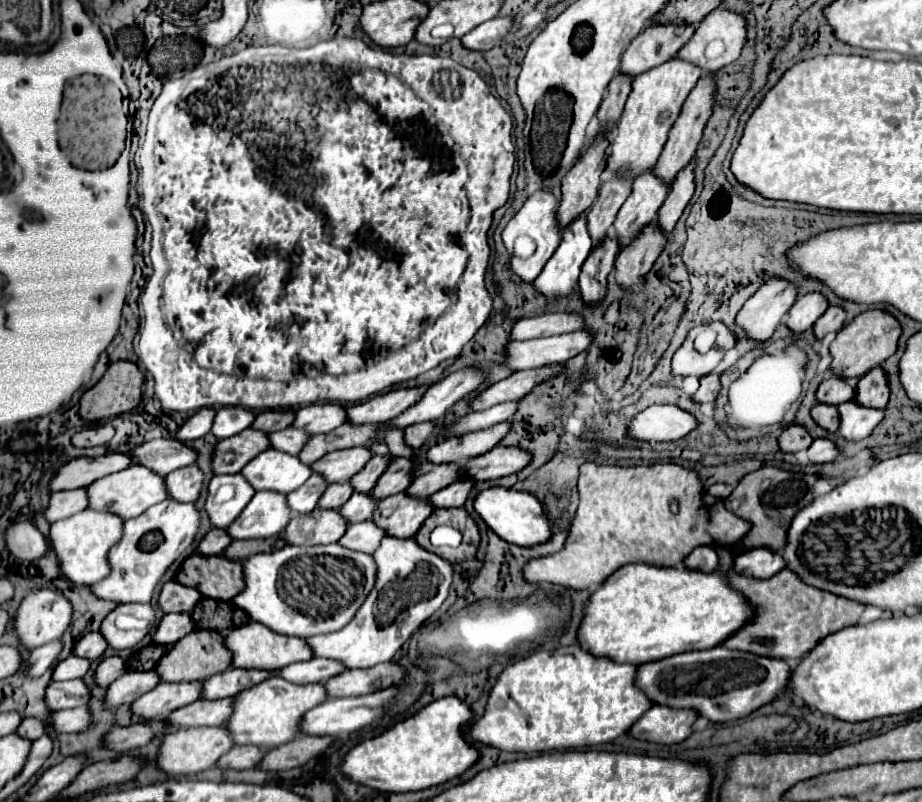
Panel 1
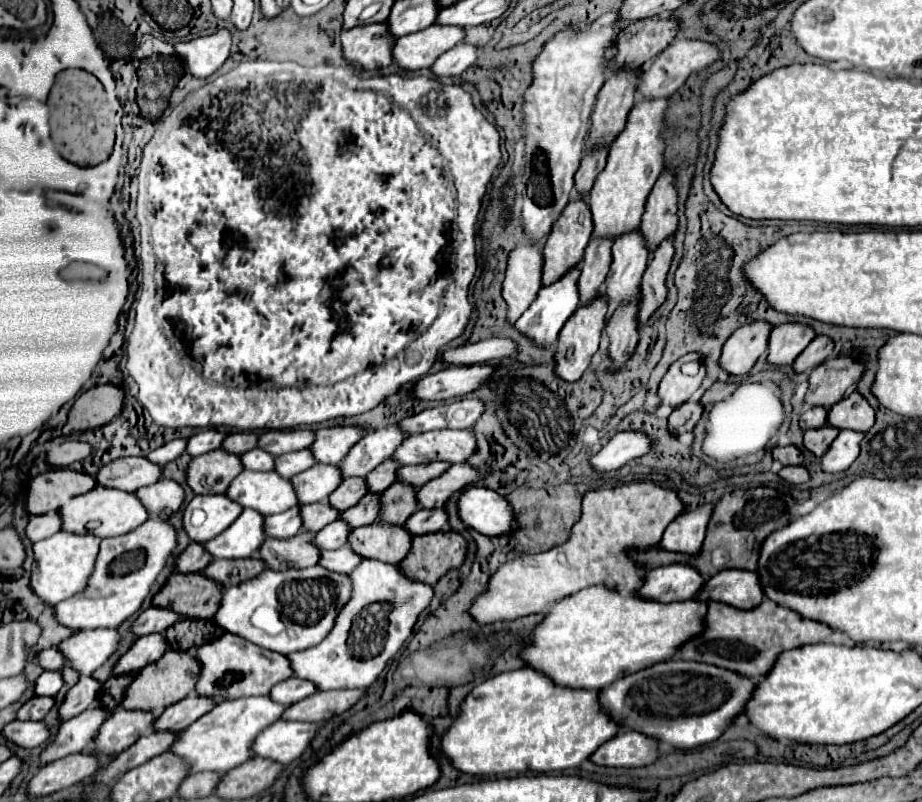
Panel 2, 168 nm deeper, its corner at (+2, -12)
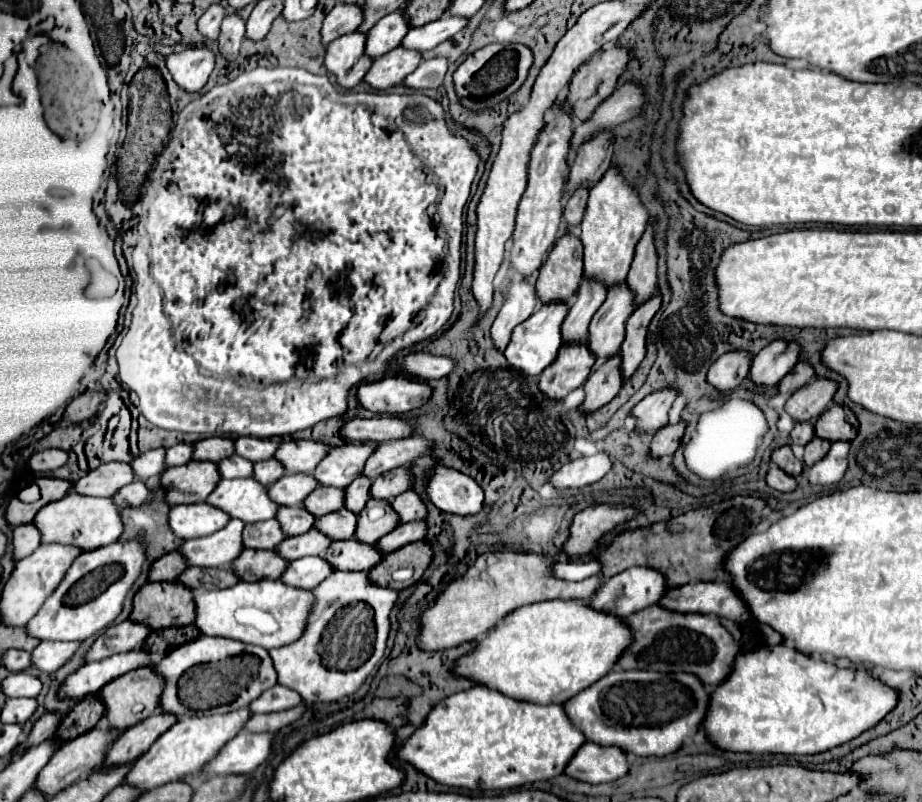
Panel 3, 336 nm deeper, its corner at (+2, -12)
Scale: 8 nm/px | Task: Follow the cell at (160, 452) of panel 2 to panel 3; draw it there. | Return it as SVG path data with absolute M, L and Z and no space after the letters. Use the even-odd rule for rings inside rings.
M152 449L146 451L142 455L138 455L132 463L130 463L134 477L140 481L146 481L152 475L160 475L166 467L164 467L164 449Z

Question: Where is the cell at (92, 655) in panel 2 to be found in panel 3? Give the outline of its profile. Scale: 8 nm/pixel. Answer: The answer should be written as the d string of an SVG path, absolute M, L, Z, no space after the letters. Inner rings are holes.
M42 641L32 651L32 667L44 673L54 673L58 667L62 667L74 651L80 647L80 643L64 643L64 641Z

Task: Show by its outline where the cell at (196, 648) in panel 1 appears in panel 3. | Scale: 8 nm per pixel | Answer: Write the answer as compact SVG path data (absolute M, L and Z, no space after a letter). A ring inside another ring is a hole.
M138 667L136 671L128 671L126 675L120 675L120 677L112 679L108 685L104 685L98 691L98 699L106 707L106 713L104 713L106 723L112 729L124 731L124 729L132 727L132 725L140 723L142 719L150 717L152 713L156 713L160 687L164 687L164 683L160 683L160 677L150 667Z

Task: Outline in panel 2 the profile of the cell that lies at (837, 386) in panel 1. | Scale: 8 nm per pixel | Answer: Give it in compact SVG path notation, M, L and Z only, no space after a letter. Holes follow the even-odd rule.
M814 407L802 413L800 417L800 427L802 429L816 429L816 427L824 427L826 425L826 409L824 407Z

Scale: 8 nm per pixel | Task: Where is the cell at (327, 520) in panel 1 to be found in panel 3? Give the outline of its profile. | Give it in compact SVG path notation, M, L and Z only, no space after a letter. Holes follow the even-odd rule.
M244 549L232 563L232 571L240 581L254 583L264 579L280 579L286 565L288 561L282 559L280 555L274 555L274 551Z

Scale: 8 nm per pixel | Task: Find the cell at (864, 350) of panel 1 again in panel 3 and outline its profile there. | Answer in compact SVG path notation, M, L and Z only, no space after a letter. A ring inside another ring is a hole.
M814 379L812 383L808 383L800 391L796 391L786 401L784 409L798 423L802 423L802 421L814 423L824 413L824 409L832 403L834 391L836 391L836 383L832 383L828 379Z

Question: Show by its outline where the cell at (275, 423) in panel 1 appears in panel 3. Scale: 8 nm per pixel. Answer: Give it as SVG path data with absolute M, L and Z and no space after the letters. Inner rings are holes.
M208 437L208 439L200 439L192 445L192 459L194 461L218 463L220 459L226 459L232 453L234 453L232 439L226 439L226 437Z

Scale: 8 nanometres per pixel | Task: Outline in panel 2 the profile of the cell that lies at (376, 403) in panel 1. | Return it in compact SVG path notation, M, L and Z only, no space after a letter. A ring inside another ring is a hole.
M360 425L350 427L328 427L316 431L316 443L312 445L312 453L318 463L338 465L348 455L348 451L366 435L368 431Z

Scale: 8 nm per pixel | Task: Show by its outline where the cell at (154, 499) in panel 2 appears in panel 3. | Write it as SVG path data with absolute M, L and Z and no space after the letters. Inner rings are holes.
M134 481L134 483L124 485L120 491L116 491L116 495L112 499L118 507L138 507L148 497L150 497L148 487L144 487L142 481Z

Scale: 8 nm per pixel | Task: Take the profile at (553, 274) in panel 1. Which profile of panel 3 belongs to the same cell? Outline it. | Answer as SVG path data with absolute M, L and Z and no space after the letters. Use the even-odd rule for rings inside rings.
M552 303L552 307L544 307L540 311L536 311L530 319L526 319L524 323L520 323L520 327L516 327L516 331L512 333L512 341L504 351L504 357L508 359L508 363L522 371L524 375L540 375L558 355L558 349L562 345L560 339L560 323L564 321L564 315L568 313L568 305L566 303Z

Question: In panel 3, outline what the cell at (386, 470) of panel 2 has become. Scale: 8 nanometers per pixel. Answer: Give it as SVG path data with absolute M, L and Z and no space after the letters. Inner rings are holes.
M362 475L358 479L354 479L346 489L344 489L344 509L352 511L352 513L360 513L366 505L366 501L370 499L368 495L368 487L372 485L370 479L362 479Z

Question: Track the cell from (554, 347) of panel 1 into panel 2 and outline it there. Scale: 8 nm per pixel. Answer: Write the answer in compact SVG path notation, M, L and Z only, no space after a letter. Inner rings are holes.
M486 363L448 367L434 375L426 375L414 387L414 397L420 401L444 401L450 397L472 393L480 389L496 369L498 369L496 365L486 365Z

